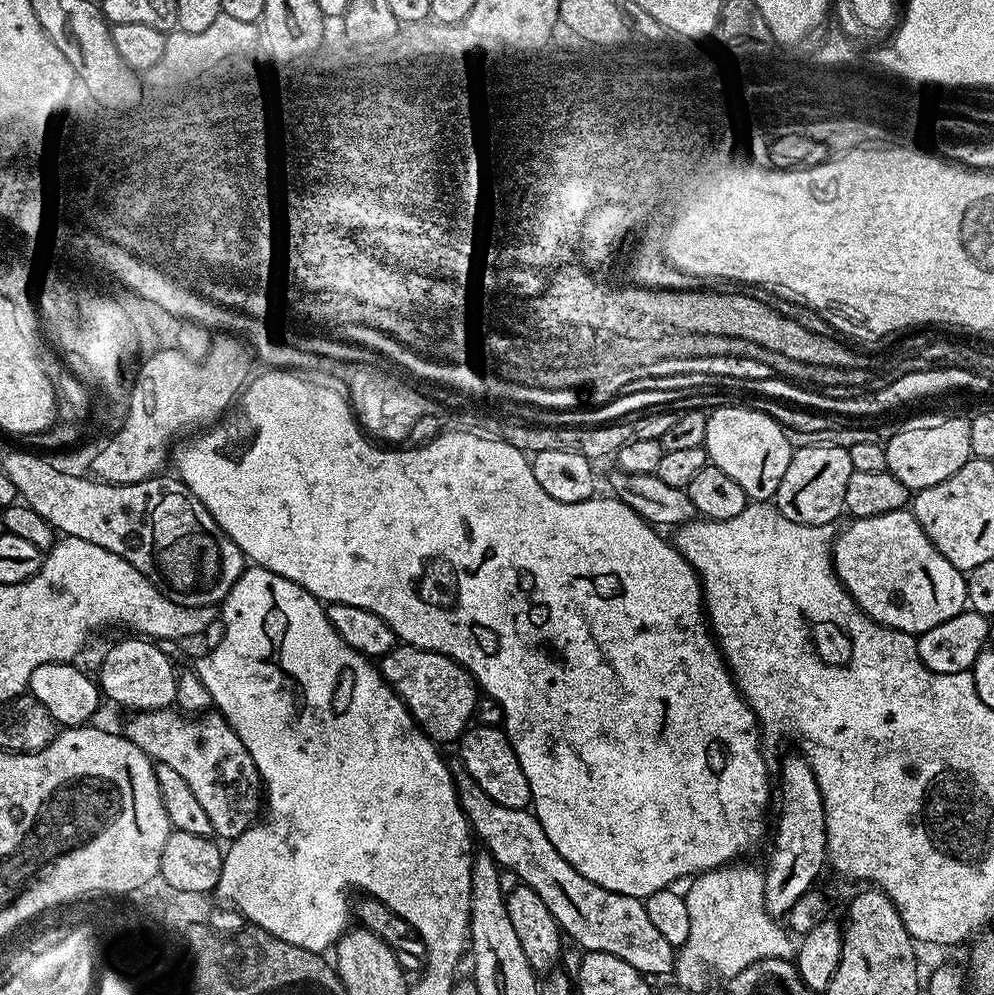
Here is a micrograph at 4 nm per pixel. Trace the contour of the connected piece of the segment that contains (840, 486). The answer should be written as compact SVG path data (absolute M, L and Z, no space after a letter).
M817 442L797 448L790 458L790 466L786 466L786 474L782 474L782 482L778 482L778 490L774 497L774 503L778 511L786 514L790 522L802 522L803 524L832 524L839 518L840 512L845 511L846 485L850 482L852 463L847 448L839 448L831 442Z

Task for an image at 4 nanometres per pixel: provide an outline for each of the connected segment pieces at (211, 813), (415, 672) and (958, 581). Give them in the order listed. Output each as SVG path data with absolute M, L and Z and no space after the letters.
M171 707L138 712L129 717L128 740L157 765L170 766L186 778L221 841L237 840L256 823L262 812L262 781L254 766L254 758L250 758L246 746L242 746L242 738L238 738L223 716L209 710L193 718Z
M401 643L379 657L378 667L384 681L395 690L429 738L444 745L451 740L452 743L459 741L468 731L476 715L478 689L463 664L441 652L428 652L425 648L413 648L411 644Z
M907 507L894 510L890 514L862 516L851 521L853 524L844 533L835 537L832 544L832 566L844 589L854 598L858 607L887 628L897 628L903 632L919 634L950 622L958 613L965 611L968 602L968 581L965 573L946 562L942 554L926 538L920 523Z

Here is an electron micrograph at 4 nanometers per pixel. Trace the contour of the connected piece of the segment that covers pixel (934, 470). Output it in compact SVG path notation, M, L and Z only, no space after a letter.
M952 416L941 424L932 424L929 428L904 428L892 437L887 437L884 444L888 471L898 482L905 484L910 490L919 490L938 486L938 482L946 482L950 474L962 470L968 460L973 459L970 450L970 419L965 416Z

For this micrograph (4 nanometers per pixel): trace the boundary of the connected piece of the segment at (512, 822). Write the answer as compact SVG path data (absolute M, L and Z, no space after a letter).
M456 762L451 765L452 781L456 784L456 799L460 802L460 808L464 812L464 817L468 820L468 827L474 833L475 839L480 840L489 856L496 861L501 869L509 868L517 877L519 883L530 886L542 902L546 902L546 910L554 914L554 918L560 923L561 933L568 936L576 944L581 944L584 952L605 952L614 954L614 958L622 958L622 962L630 962L634 970L644 973L645 977L664 976L673 971L677 960L677 953L674 951L672 944L662 938L662 933L650 922L650 914L646 914L644 909L644 900L638 896L627 896L618 894L614 890L606 890L590 878L578 874L562 854L546 838L546 830L541 826L539 818L531 811L523 808L507 808L498 806L494 798L490 798L482 789L476 785L474 778L466 771L463 764Z

